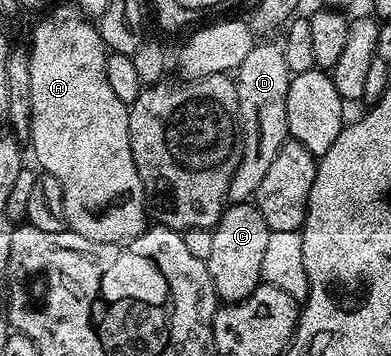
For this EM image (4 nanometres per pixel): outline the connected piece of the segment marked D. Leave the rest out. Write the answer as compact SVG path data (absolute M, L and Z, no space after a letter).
M258 40L247 51L247 59L235 71L239 95L239 160L237 170L229 184L230 202L248 202L256 198L259 183L267 175L275 155L285 146L289 137L287 127L287 87L290 71L283 59L283 44L277 41Z

